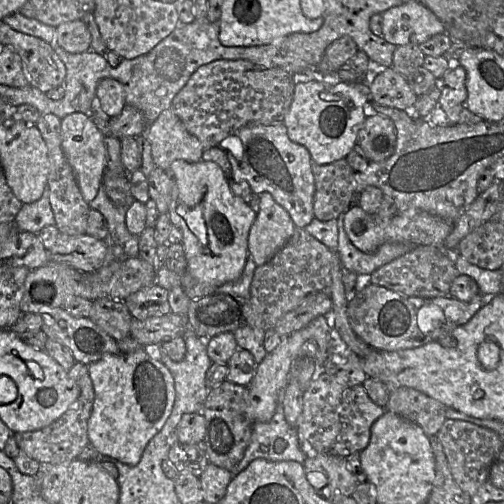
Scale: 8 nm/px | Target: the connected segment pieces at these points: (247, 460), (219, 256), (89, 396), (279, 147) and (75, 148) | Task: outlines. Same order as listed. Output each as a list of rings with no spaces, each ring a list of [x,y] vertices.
[[[282,401],[277,404],[269,422],[253,424],[251,440],[244,456],[231,471],[233,477],[258,458],[271,462],[296,461],[304,465],[306,455],[301,450],[297,429],[285,419]]]
[[[175,160],[169,173],[173,185],[168,214],[182,232],[189,275],[215,286],[239,279],[248,258],[249,233],[257,213],[231,191],[227,177],[214,162]]]
[[[75,362],[68,376],[77,384],[79,397],[54,422],[35,431],[14,433],[19,448],[39,463],[61,464],[77,459],[82,449],[89,443],[88,421],[94,403],[94,386],[89,375],[88,365]]]
[[[283,123],[242,127],[234,135],[225,138],[219,147],[225,151],[229,159],[233,180],[248,182],[253,193],[270,193],[274,200],[288,212],[296,227],[304,229],[313,220],[315,181],[311,169],[312,158],[304,146],[289,139]]]
[[[76,112],[61,119],[62,150],[73,169],[83,199],[90,204],[97,196],[103,175],[107,169],[107,157],[104,137],[92,118]]]

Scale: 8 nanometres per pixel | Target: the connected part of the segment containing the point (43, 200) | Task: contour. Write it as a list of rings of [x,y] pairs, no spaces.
[[[48,184],[39,200],[22,205],[15,218],[15,224],[19,231],[27,231],[35,234],[46,226],[56,224],[50,204],[50,188]]]

